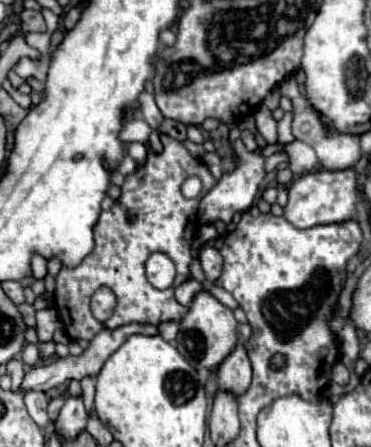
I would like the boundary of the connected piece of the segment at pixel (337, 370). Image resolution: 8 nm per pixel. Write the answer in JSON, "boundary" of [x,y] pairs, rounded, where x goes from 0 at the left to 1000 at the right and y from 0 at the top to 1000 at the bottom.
{"boundary":[[[919,810],[903,814],[898,837],[892,837],[892,850],[908,855],[908,859],[919,859],[919,864],[930,864],[930,859],[941,855],[941,832],[935,832],[935,823],[930,823]]]}

